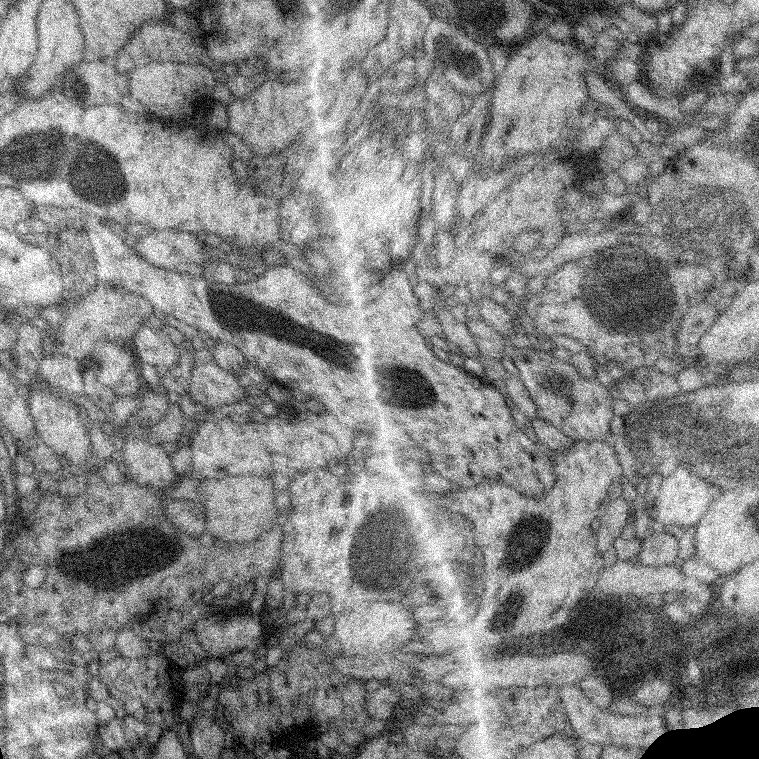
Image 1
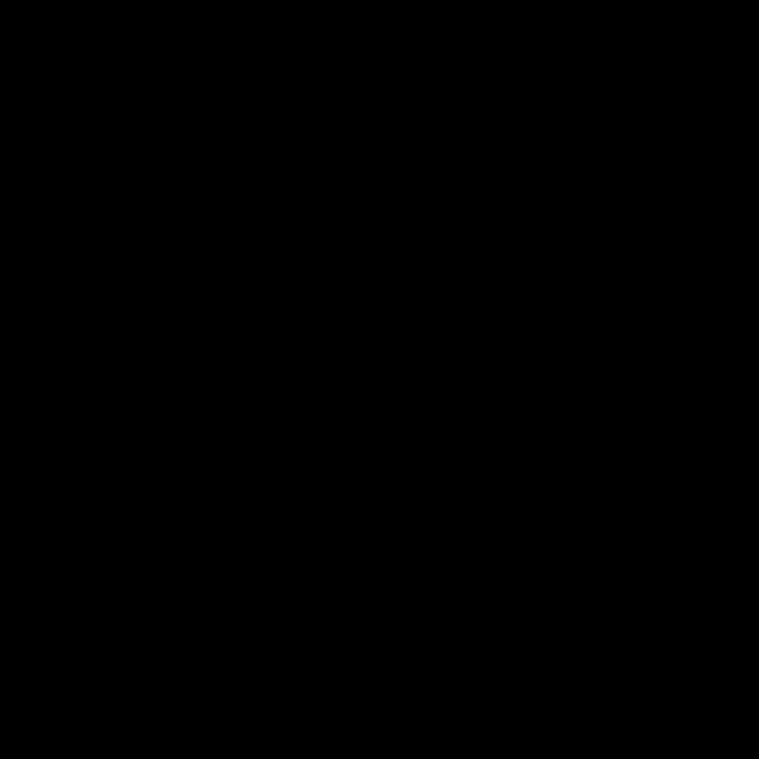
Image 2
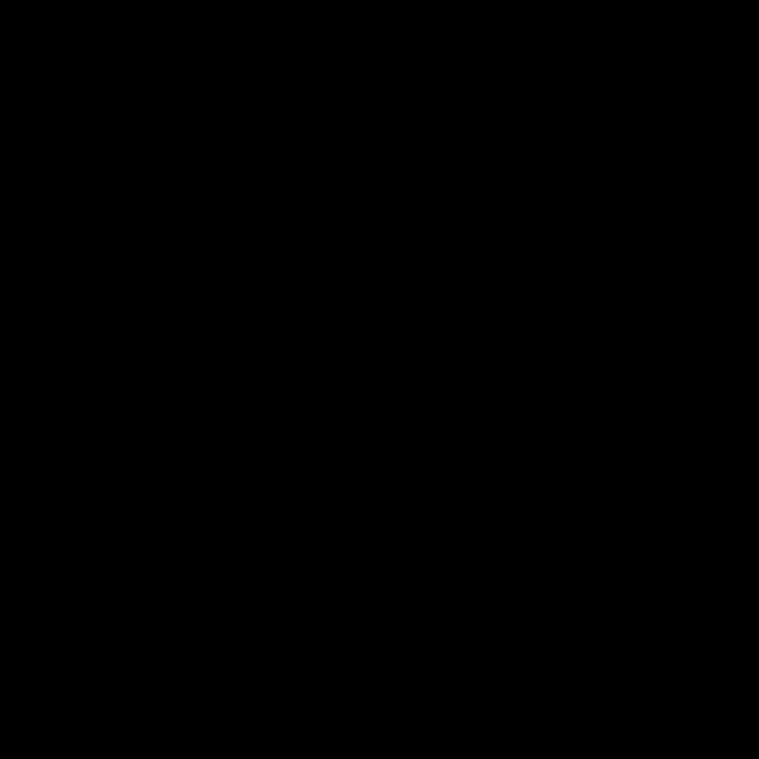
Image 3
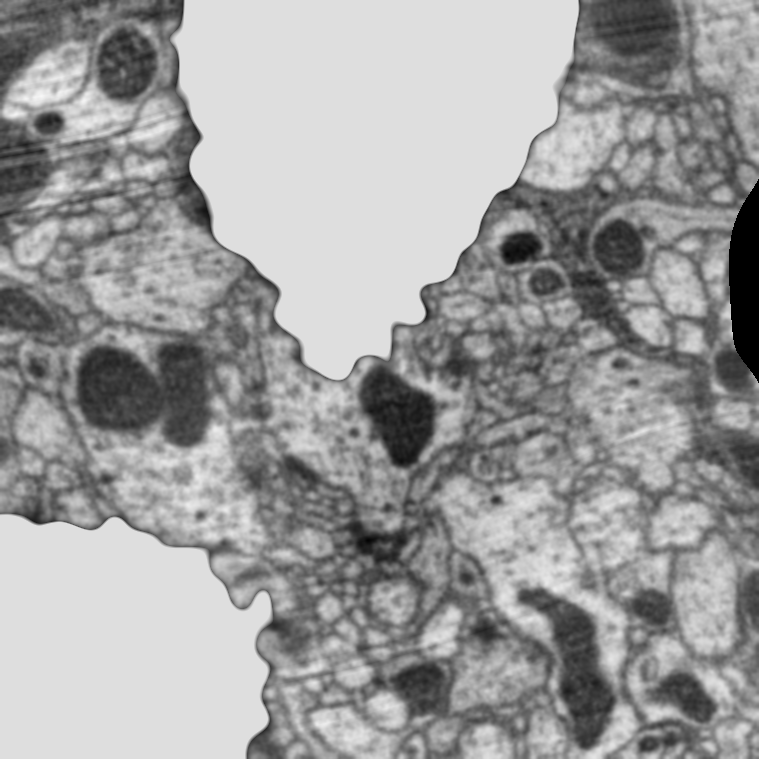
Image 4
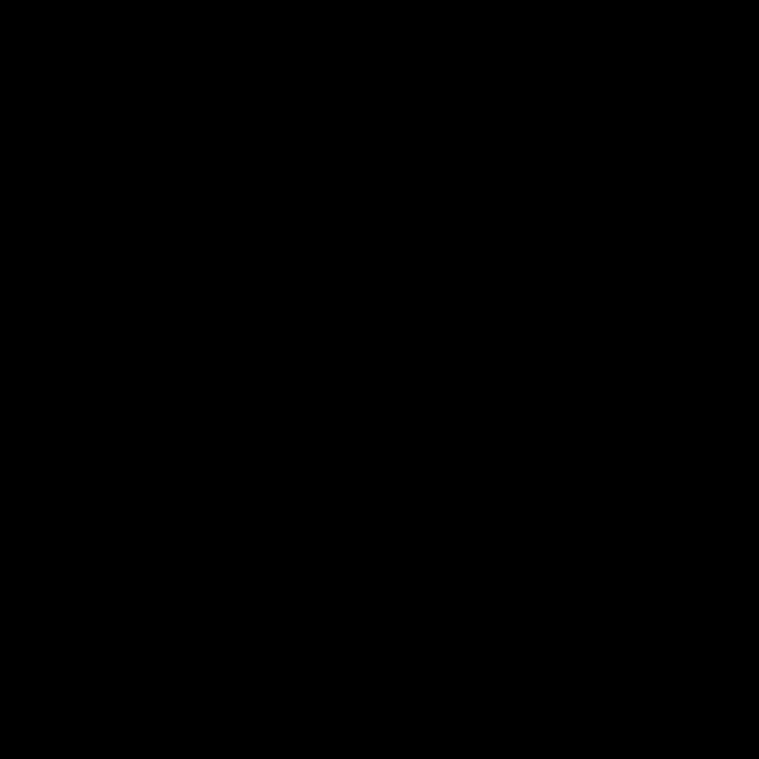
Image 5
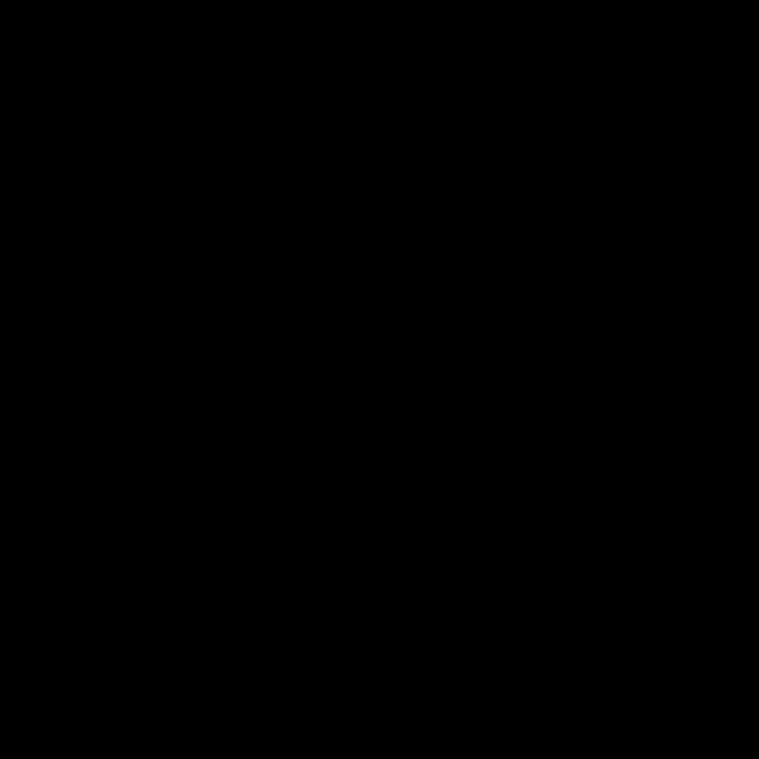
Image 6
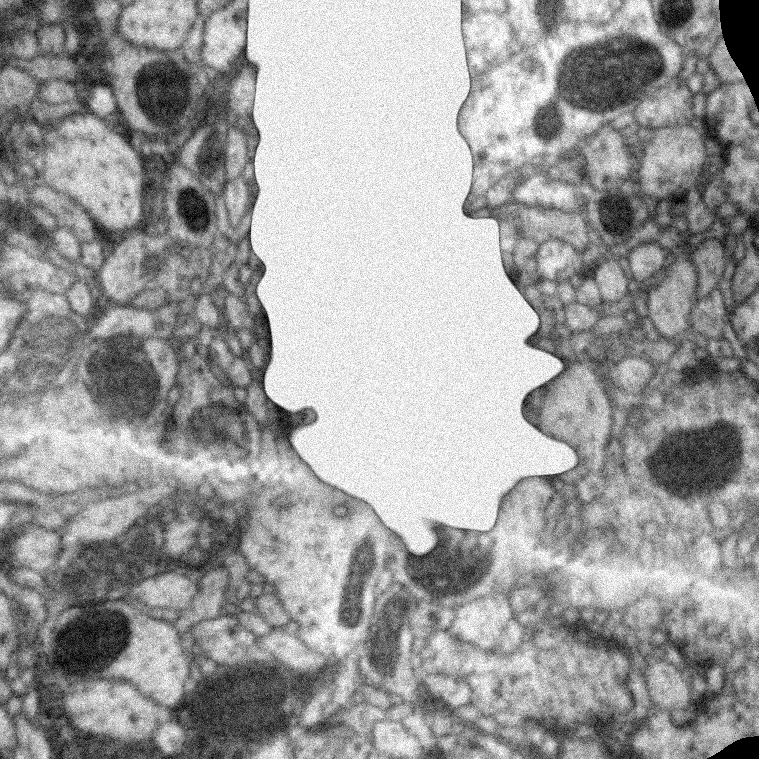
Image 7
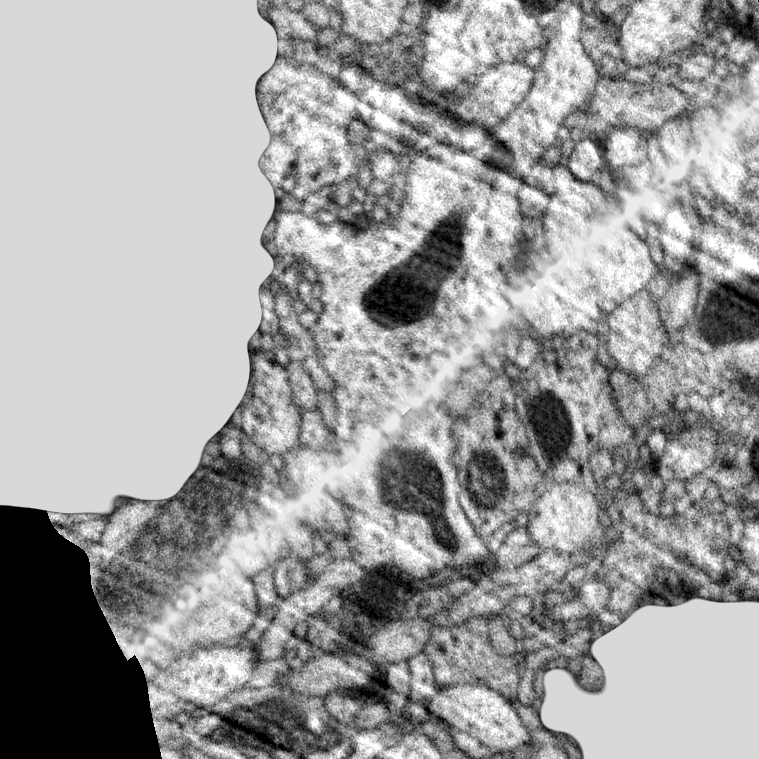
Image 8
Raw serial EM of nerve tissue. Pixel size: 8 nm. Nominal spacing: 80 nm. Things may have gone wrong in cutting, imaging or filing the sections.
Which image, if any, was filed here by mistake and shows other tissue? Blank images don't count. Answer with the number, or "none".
none

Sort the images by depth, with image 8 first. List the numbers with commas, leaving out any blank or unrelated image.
8, 1, 7, 4

